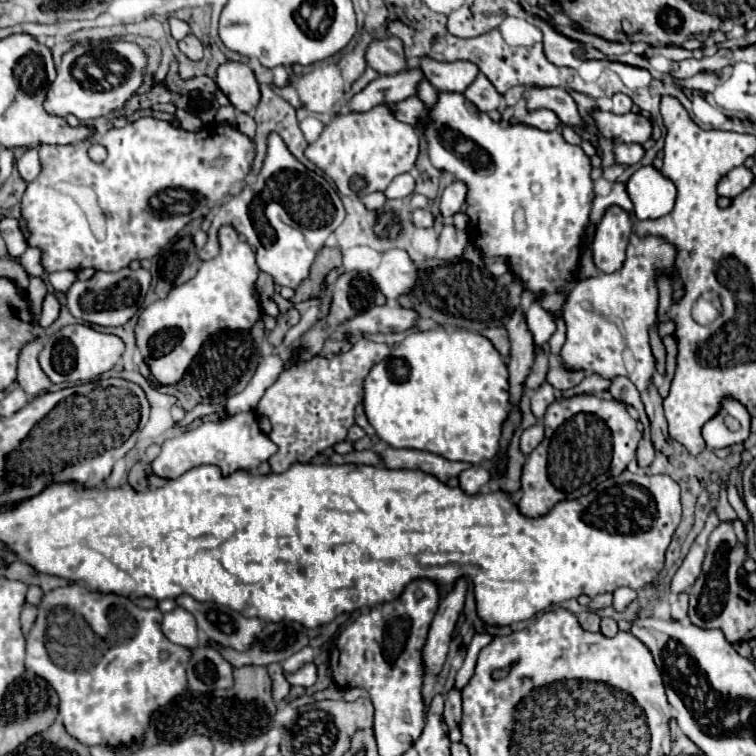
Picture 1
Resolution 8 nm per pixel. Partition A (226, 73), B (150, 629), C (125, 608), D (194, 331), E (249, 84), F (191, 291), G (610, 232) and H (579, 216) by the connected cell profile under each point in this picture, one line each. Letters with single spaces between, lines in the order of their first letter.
A E
B C
D F
G
H

